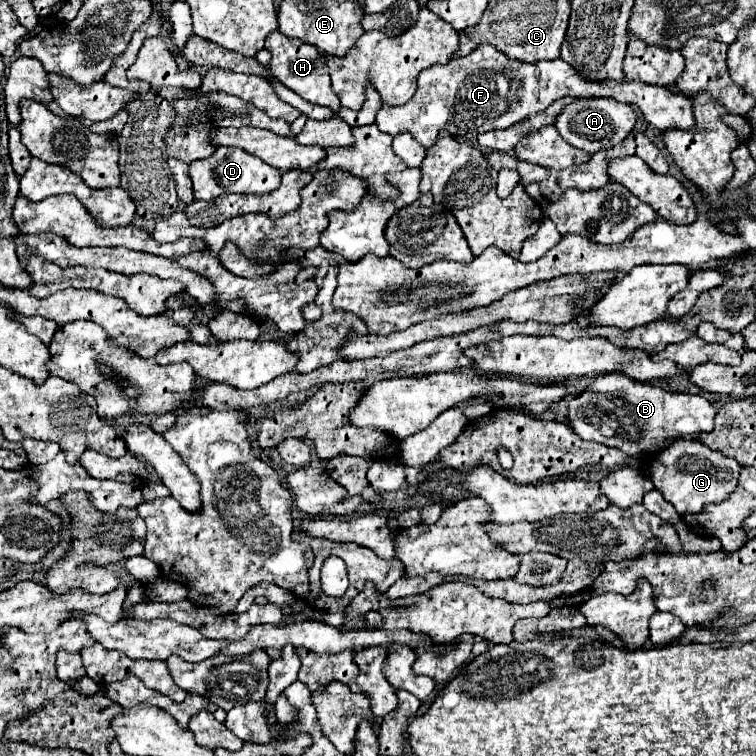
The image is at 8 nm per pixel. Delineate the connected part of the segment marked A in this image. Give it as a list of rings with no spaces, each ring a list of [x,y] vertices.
[[[579,98],[565,106],[565,110],[559,114],[555,126],[559,134],[575,148],[581,148],[589,154],[605,148],[613,148],[615,144],[623,142],[635,128],[635,112],[629,104],[621,104],[613,98]]]

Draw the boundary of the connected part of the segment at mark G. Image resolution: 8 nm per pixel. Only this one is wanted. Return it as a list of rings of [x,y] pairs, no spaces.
[[[679,440],[667,448],[663,448],[649,464],[649,476],[655,488],[663,494],[667,502],[675,506],[675,510],[683,514],[699,514],[707,504],[723,502],[729,498],[739,480],[741,466],[719,452],[703,446],[697,440]]]

